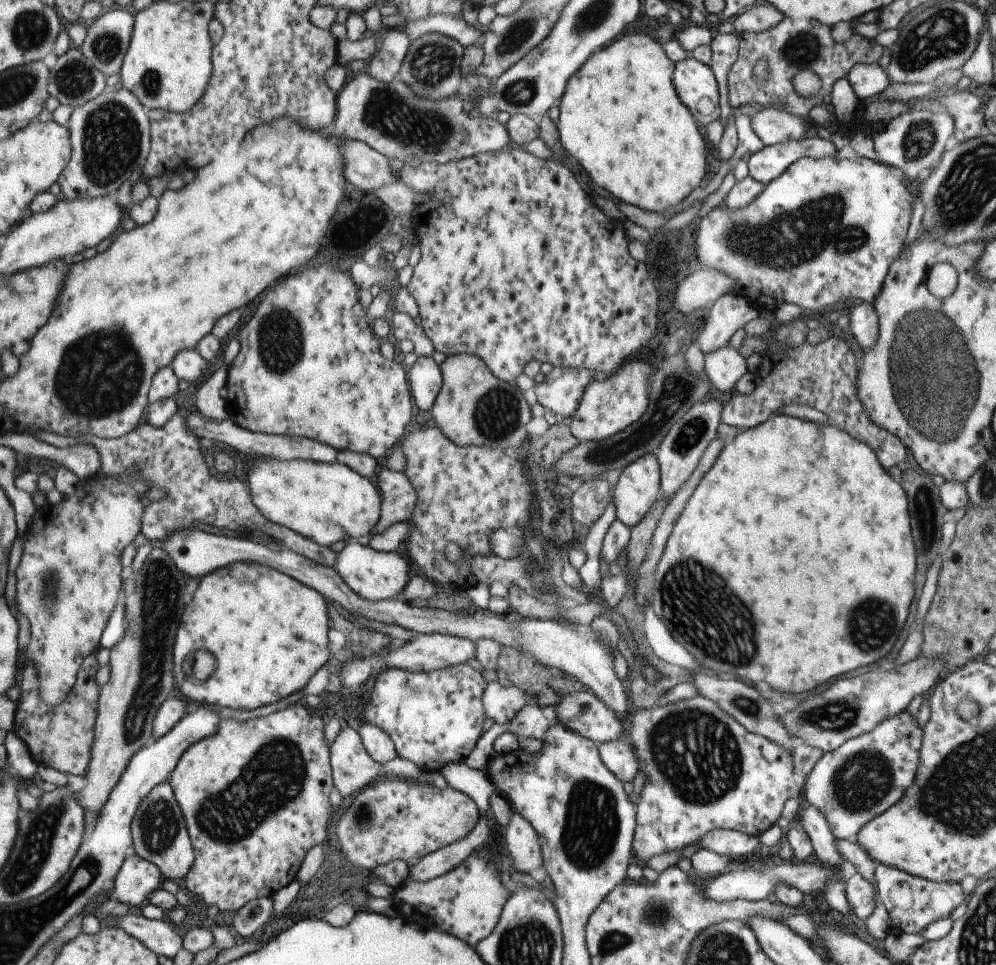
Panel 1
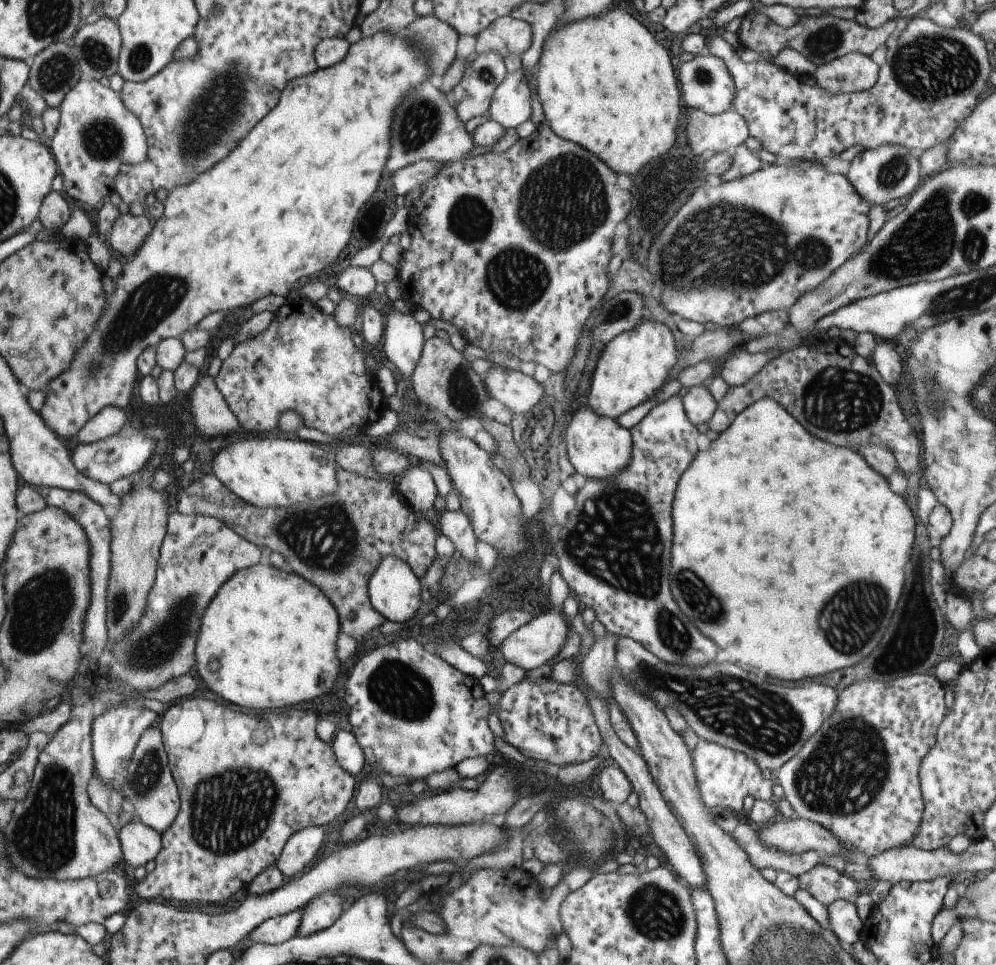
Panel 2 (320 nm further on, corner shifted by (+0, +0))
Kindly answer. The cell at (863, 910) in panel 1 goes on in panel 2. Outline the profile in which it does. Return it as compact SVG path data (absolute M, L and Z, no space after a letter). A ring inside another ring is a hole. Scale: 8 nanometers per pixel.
M839 899L826 906L829 926L836 938L848 945L860 939L865 927L859 921L855 905Z

